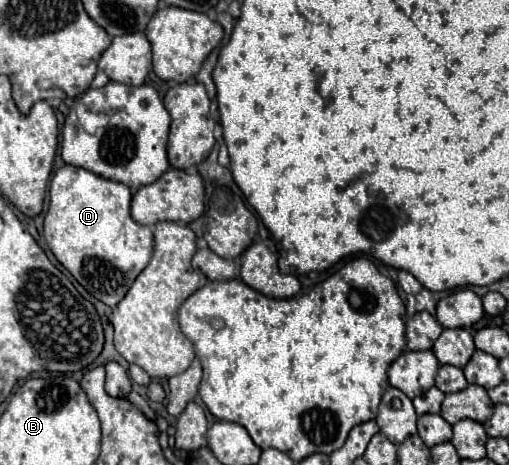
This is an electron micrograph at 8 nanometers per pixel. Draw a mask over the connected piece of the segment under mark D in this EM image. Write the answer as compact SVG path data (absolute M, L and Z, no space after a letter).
M63 165L51 179L49 195L51 201L49 201L49 211L45 215L43 235L51 253L95 299L103 301L109 307L115 307L125 297L135 277L145 269L153 253L151 227L135 223L129 215L129 205L131 205L129 187L117 181L103 179L83 167Z

